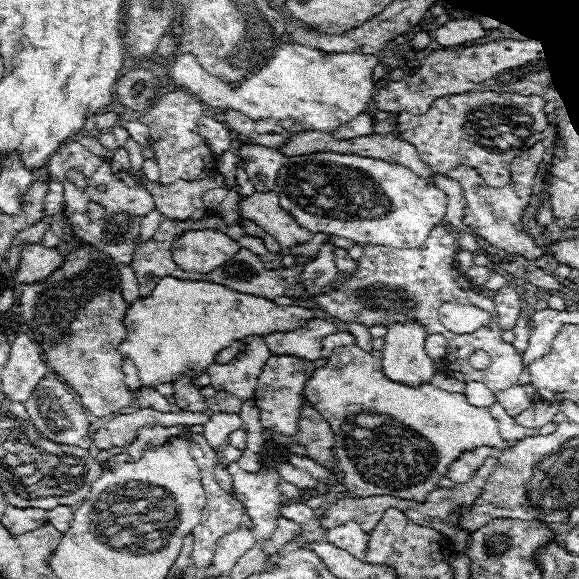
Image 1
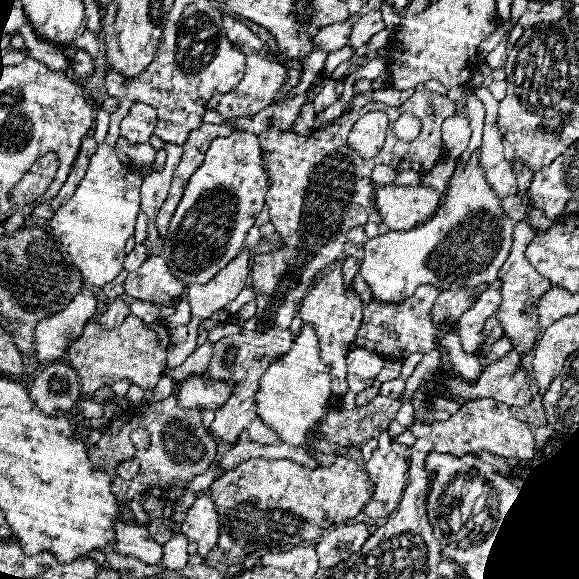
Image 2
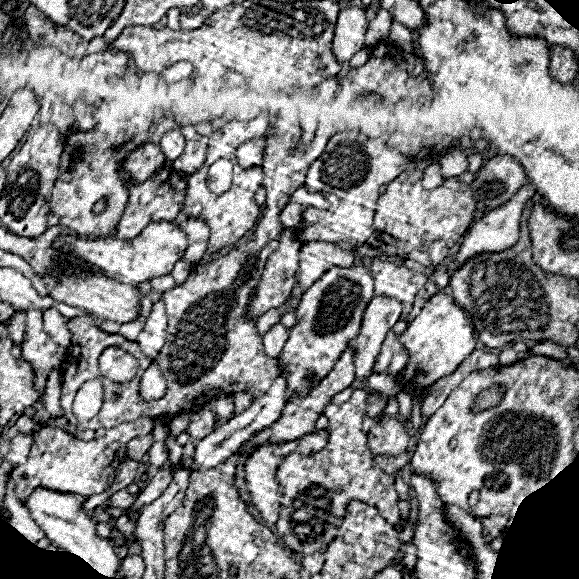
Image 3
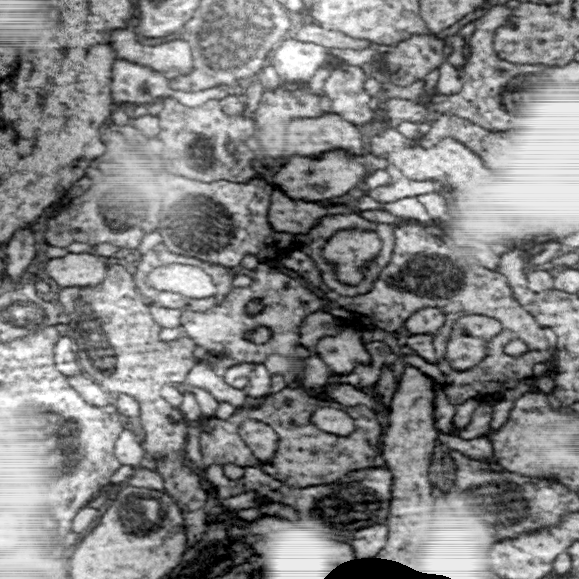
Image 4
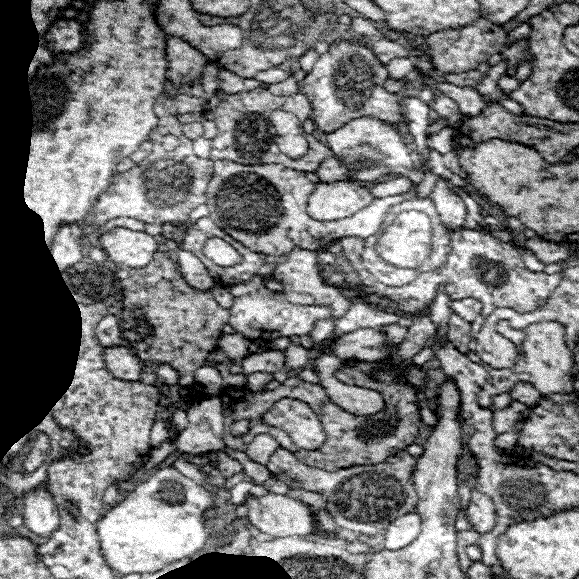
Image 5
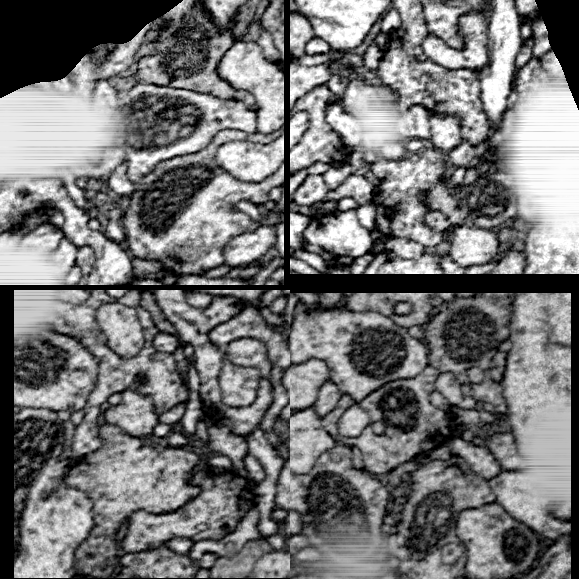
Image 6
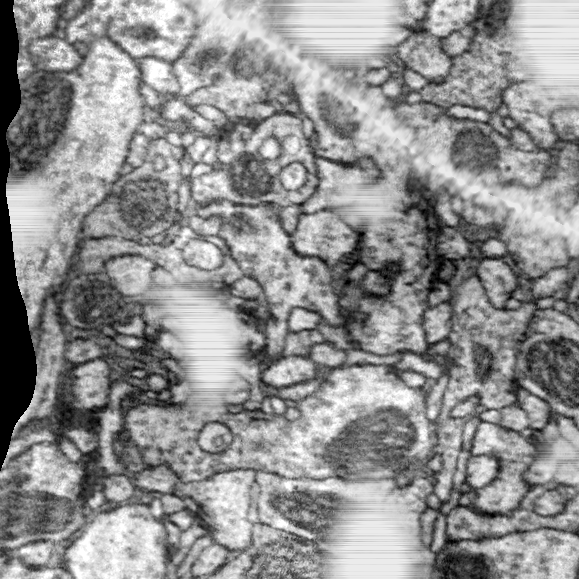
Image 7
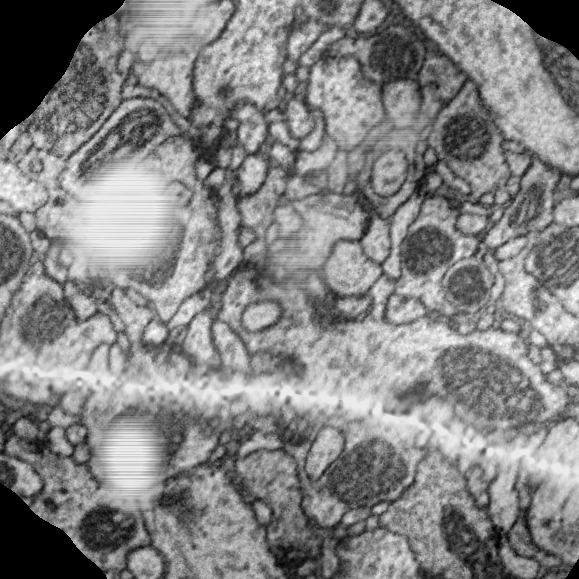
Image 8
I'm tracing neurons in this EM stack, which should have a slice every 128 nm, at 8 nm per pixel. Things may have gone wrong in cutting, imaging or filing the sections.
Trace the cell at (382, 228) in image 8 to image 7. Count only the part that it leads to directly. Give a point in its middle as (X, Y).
(290, 216)

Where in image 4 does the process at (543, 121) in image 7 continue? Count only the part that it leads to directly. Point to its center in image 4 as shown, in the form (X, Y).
(485, 81)

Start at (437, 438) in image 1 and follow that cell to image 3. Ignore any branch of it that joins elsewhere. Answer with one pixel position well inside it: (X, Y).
(154, 253)

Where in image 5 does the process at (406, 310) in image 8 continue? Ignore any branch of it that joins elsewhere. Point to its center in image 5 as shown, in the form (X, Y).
(368, 137)

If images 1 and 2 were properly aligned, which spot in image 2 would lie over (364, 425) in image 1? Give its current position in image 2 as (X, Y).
(441, 256)

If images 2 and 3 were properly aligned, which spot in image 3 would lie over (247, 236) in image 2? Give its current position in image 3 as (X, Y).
(289, 311)

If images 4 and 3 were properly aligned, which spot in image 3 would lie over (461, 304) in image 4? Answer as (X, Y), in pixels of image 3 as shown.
(155, 366)

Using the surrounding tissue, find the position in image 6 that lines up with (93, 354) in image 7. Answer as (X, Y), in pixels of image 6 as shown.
(462, 151)

